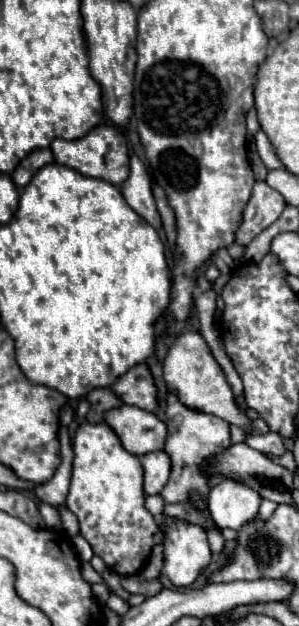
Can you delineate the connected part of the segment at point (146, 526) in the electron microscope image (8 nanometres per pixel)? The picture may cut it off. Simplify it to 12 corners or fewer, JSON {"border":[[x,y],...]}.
{"border":[[108,424],[74,440],[66,506],[94,554],[138,574],[162,532]]}

